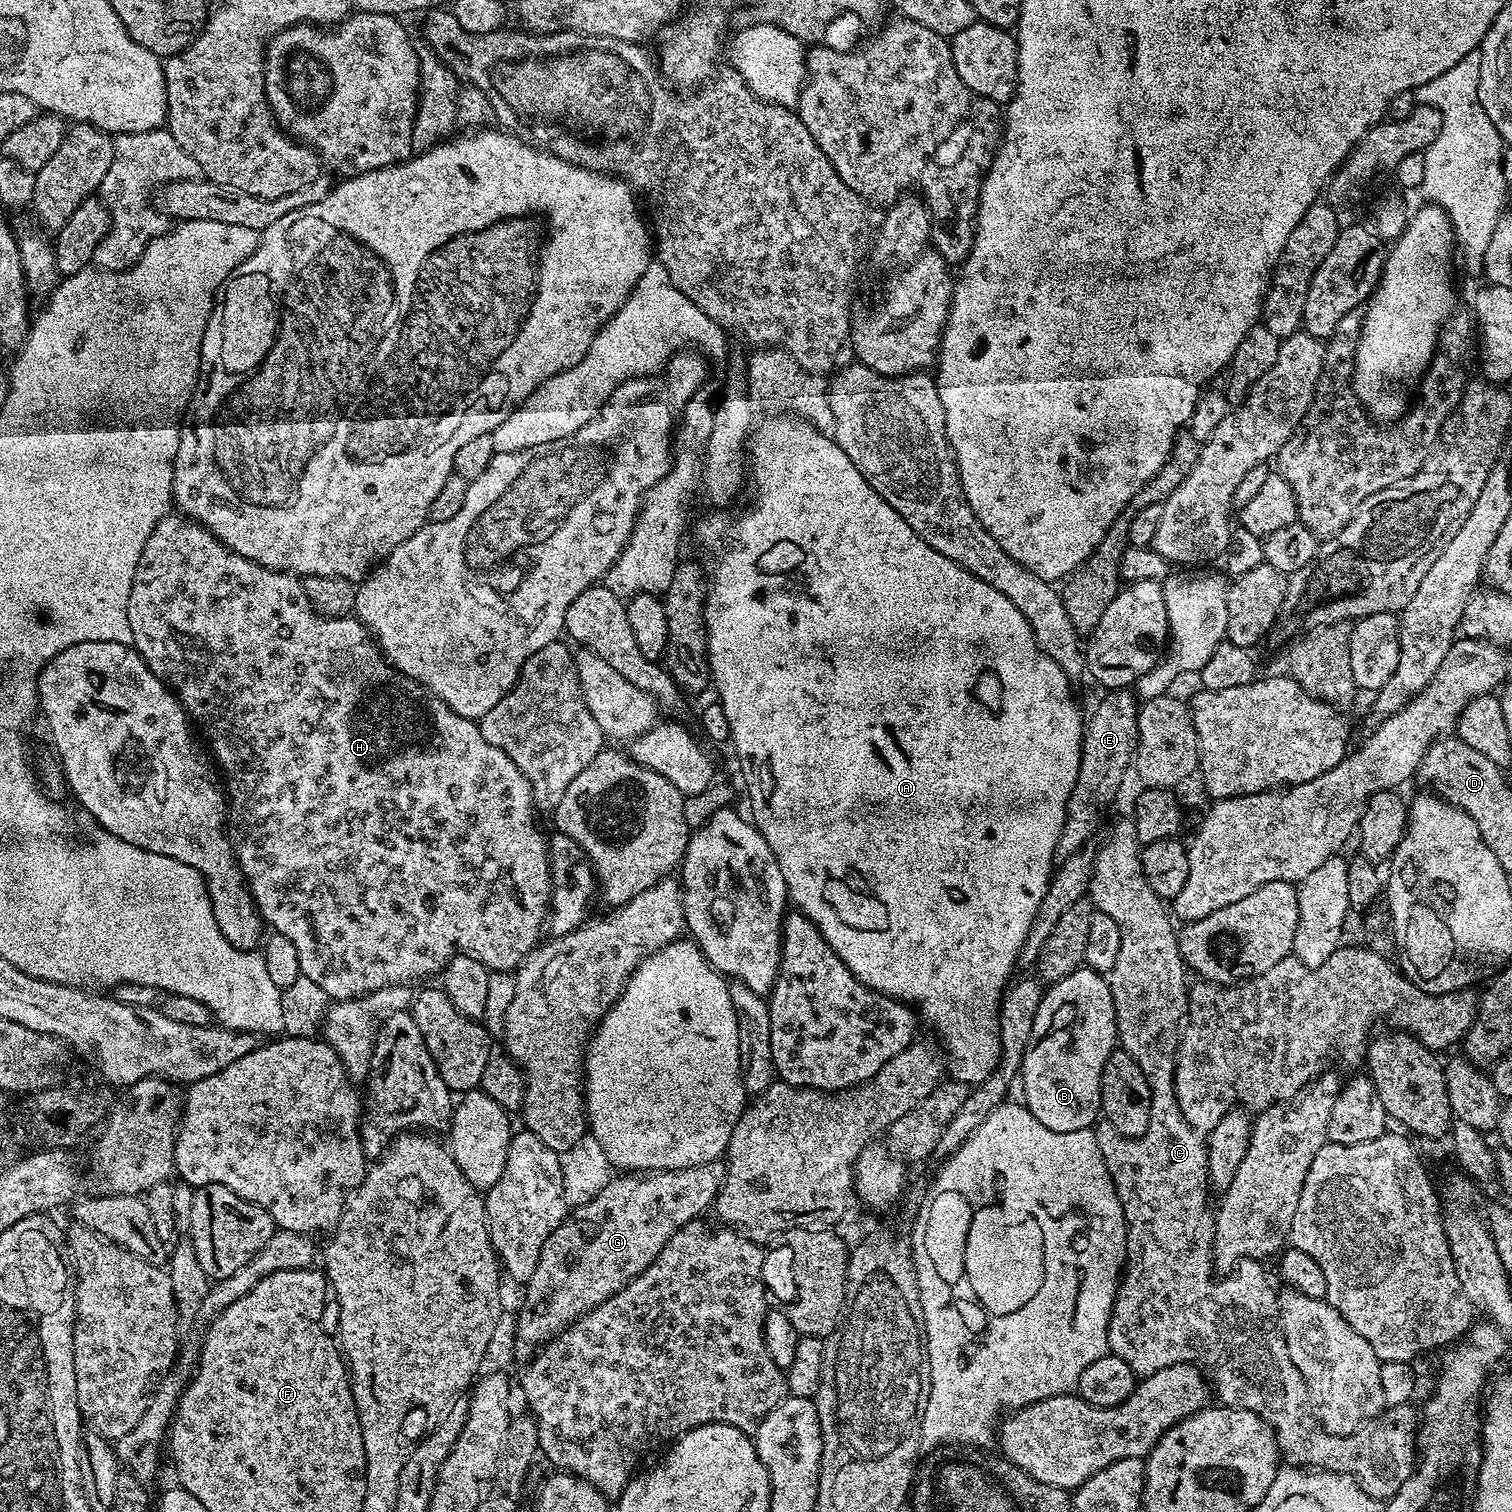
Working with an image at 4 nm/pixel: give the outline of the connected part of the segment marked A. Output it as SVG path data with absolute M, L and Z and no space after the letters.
M787 414L787 415L788 415L788 416L772 416L772 417L770 417L770 418L769 418L769 420L764 420L764 421L762 421L762 422L761 422L761 424L760 424L760 429L758 429L758 428L759 428L759 424L758 424L758 427L757 427L757 428L756 428L756 429L755 429L755 431L753 431L753 432L752 432L752 433L751 433L751 436L750 436L750 447L749 447L749 448L748 448L748 449L747 449L747 452L746 452L746 468L747 468L747 471L748 471L748 472L749 472L749 473L750 473L750 480L751 480L751 476L752 476L752 488L753 488L753 492L752 492L752 505L750 505L750 506L749 506L749 508L748 508L748 509L746 509L746 510L745 510L745 512L744 512L744 513L742 513L742 514L741 514L741 516L736 516L736 517L732 517L732 516L731 516L731 514L730 514L730 513L728 513L728 512L730 512L730 511L728 511L728 510L716 510L716 511L713 511L713 512L712 512L712 513L714 513L714 514L713 514L713 516L708 516L708 517L706 517L706 518L705 518L705 520L704 520L704 525L702 525L702 526L701 526L701 528L700 528L700 548L701 548L701 550L702 550L702 551L704 551L704 552L705 552L705 554L706 554L706 555L708 555L708 568L707 568L707 567L706 567L706 591L705 591L705 594L704 594L704 625L705 625L705 626L706 626L706 634L707 634L707 635L708 635L708 675L709 675L709 677L710 677L710 684L711 684L711 687L712 687L712 688L713 688L713 689L714 689L714 692L715 692L715 688L716 688L716 696L715 696L715 699L716 699L716 700L717 700L717 701L718 701L718 702L719 702L719 703L720 703L720 705L721 705L721 706L722 706L722 710L723 710L723 711L724 711L724 713L725 713L725 714L726 714L726 722L727 722L727 723L728 723L728 734L729 734L729 737L730 737L730 745L731 745L731 744L732 744L732 748L733 748L733 750L734 750L734 751L736 751L736 760L737 760L737 762L738 762L738 763L740 763L740 772L741 772L741 774L742 774L742 775L744 775L744 784L745 784L745 786L746 786L746 787L748 787L748 800L749 800L749 802L750 802L750 803L752 803L752 813L750 813L750 819L751 819L751 821L752 821L752 823L753 823L753 824L755 824L755 825L756 825L756 829L758 829L758 831L760 831L760 833L761 833L761 834L762 834L762 838L766 838L766 842L767 842L767 843L768 843L768 845L769 845L769 846L770 846L770 850L771 850L771 851L772 851L772 853L773 853L773 854L774 854L774 858L775 858L775 859L776 859L776 861L777 861L777 862L778 862L778 866L779 866L779 867L780 867L780 869L781 869L781 870L782 870L782 878L783 878L783 879L784 879L784 881L785 881L785 882L786 882L786 886L787 886L787 887L788 887L788 898L789 898L789 901L791 901L791 903L792 903L792 904L793 904L793 905L794 905L794 908L795 908L795 911L798 911L798 912L801 912L801 914L803 914L803 915L804 915L804 917L805 917L805 918L807 918L807 919L808 919L808 920L809 920L809 921L810 921L810 922L814 922L814 926L815 926L815 927L816 927L816 928L817 928L817 929L818 929L818 930L819 930L819 932L820 932L820 933L821 933L821 934L822 934L822 938L826 938L826 942L827 942L827 943L828 943L828 945L830 945L830 946L831 946L831 948L832 948L832 949L833 949L833 950L834 950L834 954L838 954L838 958L842 958L842 962L843 962L843 963L844 963L844 965L846 965L846 966L847 966L847 967L848 967L848 968L849 968L849 969L850 969L850 970L851 970L851 972L852 972L852 973L854 973L854 975L856 975L856 977L857 977L857 978L858 978L858 982L862 982L862 983L863 983L863 984L865 984L865 986L867 986L867 987L868 987L868 988L871 988L871 989L872 989L872 991L873 991L873 992L881 992L881 993L882 993L882 994L883 994L883 995L884 995L884 996L891 996L891 997L892 997L892 999L893 999L893 1000L901 1000L901 1002L902 1002L902 1003L903 1003L903 1004L906 1004L906 1005L909 1005L909 1006L911 1006L911 1007L912 1007L912 1008L913 1008L913 1009L914 1009L914 1011L915 1011L915 1013L916 1013L916 1015L917 1015L917 1017L919 1017L919 1019L920 1019L920 1020L921 1020L921 1021L923 1021L923 1023L924 1023L924 1020L925 1020L925 1022L926 1022L926 1023L928 1023L928 1024L929 1024L929 1026L930 1026L930 1027L932 1027L932 1028L933 1028L933 1030L934 1030L934 1031L936 1031L936 1036L937 1036L937 1038L936 1038L936 1037L935 1037L935 1039L936 1039L936 1040L937 1040L937 1041L938 1041L938 1044L939 1044L939 1047L940 1047L940 1048L941 1048L941 1049L942 1049L942 1056L943 1056L943 1059L944 1059L944 1060L945 1060L945 1061L946 1061L946 1072L947 1072L947 1075L948 1075L948 1076L949 1076L949 1077L951 1077L951 1079L954 1079L954 1080L957 1080L957 1081L958 1081L958 1082L962 1082L962 1083L963 1083L963 1084L967 1084L967 1085L969 1085L969 1086L977 1086L977 1085L979 1085L979 1084L980 1084L980 1083L981 1083L981 1082L983 1082L983 1080L984 1080L984 1079L985 1079L985 1078L986 1078L986 1077L987 1077L987 1076L988 1076L988 1075L989 1075L989 1074L991 1074L991 1072L992 1072L992 1071L994 1071L994 1069L995 1069L995 1066L996 1066L996 1063L998 1063L998 1061L999 1061L999 1054L1000 1054L1000 1048L999 1048L999 1009L1000 1009L1000 1003L1001 1003L1001 997L1002 997L1002 996L1004 996L1004 994L1005 994L1005 992L1006 992L1006 989L1007 989L1007 988L1008 988L1008 987L1009 987L1009 984L1010 984L1010 981L1011 981L1011 980L1012 980L1012 979L1010 979L1010 978L1011 978L1011 976L1012 976L1012 967L1013 967L1013 968L1014 968L1014 969L1015 969L1015 968L1016 968L1016 967L1017 967L1017 964L1018 964L1018 961L1019 961L1019 958L1020 958L1020 951L1021 951L1021 950L1022 950L1022 946L1023 946L1023 945L1024 945L1024 943L1025 943L1025 942L1026 942L1026 934L1028 934L1028 933L1029 933L1029 932L1030 932L1030 922L1034 922L1034 914L1038 914L1038 902L1042 902L1042 898L1043 898L1043 897L1044 897L1044 895L1045 895L1045 894L1046 894L1046 890L1047 890L1047 889L1048 889L1048 881L1049 881L1049 880L1051 880L1051 879L1052 879L1052 874L1053 874L1053 871L1054 871L1054 857L1055 857L1055 854L1056 854L1056 843L1057 843L1057 842L1058 842L1058 834L1059 834L1059 833L1060 833L1060 828L1061 828L1061 826L1063 826L1063 824L1064 824L1064 811L1065 811L1065 810L1066 810L1066 806L1067 806L1067 805L1068 805L1068 799L1069 799L1069 798L1070 798L1070 794L1071 794L1071 793L1072 793L1072 787L1073 787L1073 786L1074 786L1074 782L1075 782L1075 781L1076 781L1076 779L1077 779L1077 778L1078 778L1078 770L1079 770L1079 769L1080 769L1080 742L1081 742L1081 739L1082 739L1082 712L1081 712L1081 716L1080 716L1080 708L1079 708L1079 706L1078 706L1078 705L1076 705L1076 700L1075 700L1075 698L1074 698L1074 697L1072 697L1072 688L1071 688L1071 686L1070 686L1070 685L1068 685L1068 684L1071 684L1071 683L1070 683L1070 678L1069 678L1069 677L1068 677L1068 676L1067 676L1067 675L1065 675L1065 673L1064 673L1064 672L1063 672L1063 670L1062 670L1062 669L1060 669L1060 668L1059 668L1059 666L1058 666L1058 665L1057 665L1057 664L1056 664L1056 663L1055 663L1055 662L1053 662L1053 661L1052 661L1052 660L1051 660L1051 658L1050 658L1050 657L1048 657L1048 656L1047 656L1047 654L1045 654L1045 652L1044 652L1044 651L1042 651L1042 650L1041 650L1041 648L1040 648L1040 647L1039 647L1039 646L1038 646L1038 642L1037 642L1037 641L1036 641L1036 639L1035 639L1035 638L1034 638L1034 634L1033 634L1033 633L1032 633L1032 631L1031 631L1031 630L1030 630L1030 626L1029 626L1029 625L1028 625L1028 623L1027 623L1027 622L1026 622L1026 618L1022 618L1022 614L1018 614L1018 610L1017 610L1017 609L1016 609L1016 608L1015 608L1015 607L1014 607L1014 602L1010 602L1010 598L1006 598L1006 594L998 594L998 590L994 590L994 586L990 586L990 585L989 585L989 584L987 584L987 583L986 583L986 582L982 582L982 581L981 581L981 580L979 580L979 579L978 579L978 577L976 577L976 576L975 576L975 575L974 575L974 574L970 574L970 573L969 573L969 572L967 572L967 570L966 570L966 569L964 569L964 568L963 568L963 567L962 567L962 566L958 566L958 565L957 565L957 564L955 564L955 563L954 563L954 562L950 562L950 558L946 558L946 557L945 557L945 556L943 556L943 555L942 555L942 554L938 554L938 550L934 550L934 549L933 549L933 548L931 548L931 547L930 547L930 546L926 546L926 542L922 542L922 538L918 538L918 534L914 534L914 530L910 530L910 526L906 526L906 522L905 522L905 521L904 521L904 520L903 520L903 519L902 519L902 517L901 517L901 516L899 516L899 515L898 515L898 514L897 514L897 513L896 513L896 511L894 511L894 509L893 509L893 508L891 508L891 507L890 507L890 506L889 506L889 505L888 505L888 504L887 504L887 503L886 503L886 501L884 501L884 500L883 500L883 498L882 498L882 497L880 497L880 495L878 495L878 493L876 493L876 492L875 492L875 490L874 490L874 489L872 489L872 487L871 487L871 486L870 486L870 485L868 485L868 483L867 483L867 482L866 482L866 478L862 478L862 474L858 474L858 470L857 470L857 469L856 469L856 467L855 467L855 466L854 466L854 462L850 462L850 458L846 458L846 454L845 454L845 453L844 453L844 451L843 451L843 450L842 450L842 446L838 446L838 445L837 445L837 444L836 444L836 441L835 441L835 439L833 439L833 437L832 437L832 436L831 436L831 435L824 435L824 434L823 434L823 433L821 433L821 432L819 432L819 431L818 431L818 429L816 429L816 428L815 428L815 426L813 426L813 425L812 425L812 424L810 424L810 423L808 423L808 421L807 421L807 420L804 420L804 419L801 419L801 417L799 417L799 416L797 416L797 415L795 415L795 414Z

